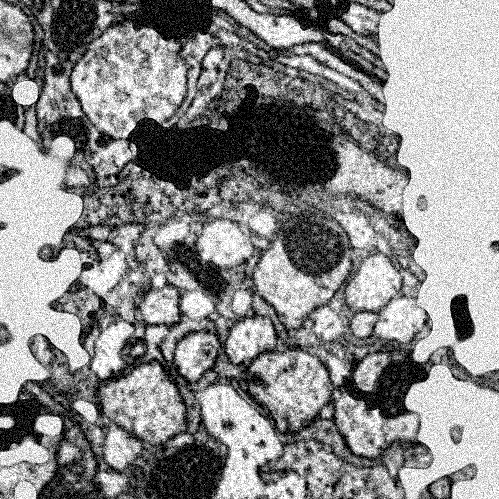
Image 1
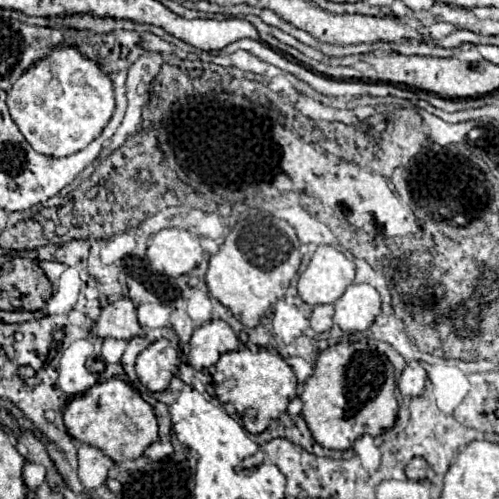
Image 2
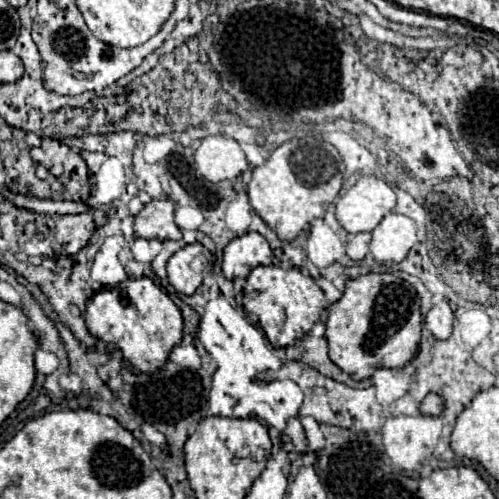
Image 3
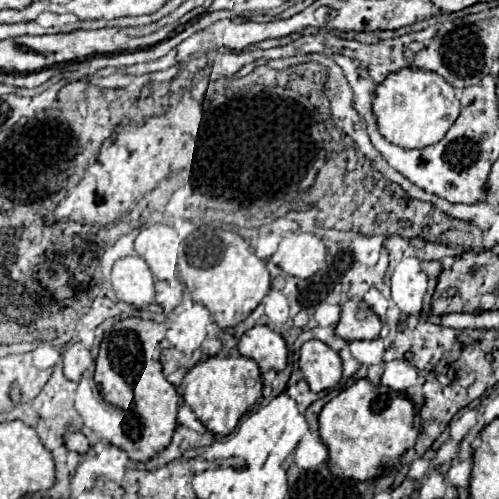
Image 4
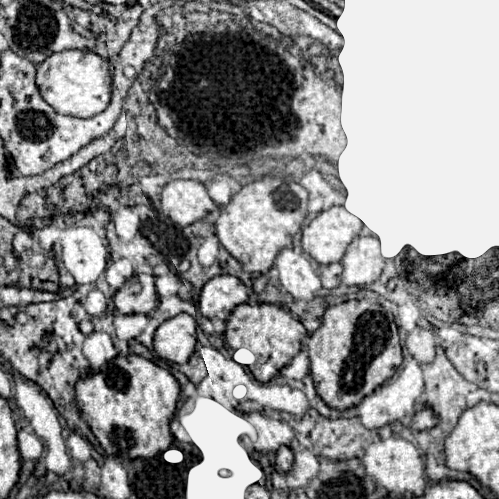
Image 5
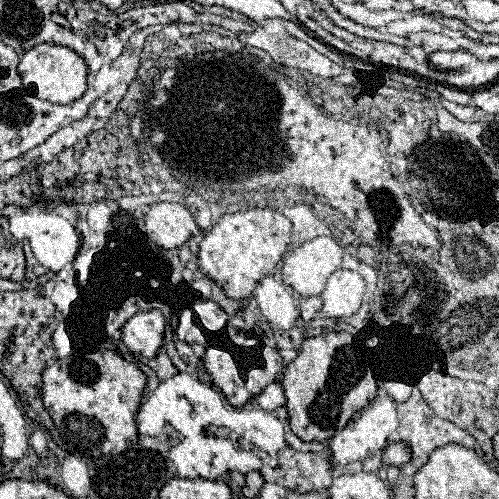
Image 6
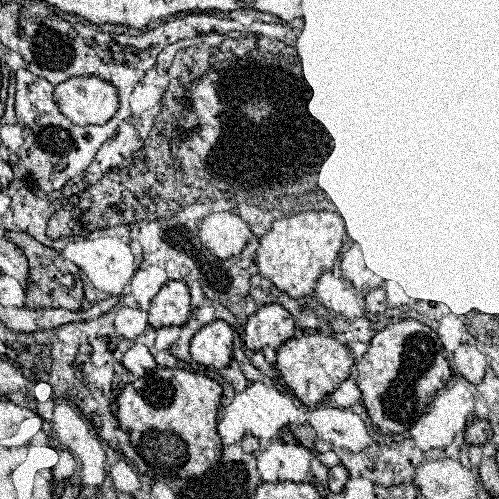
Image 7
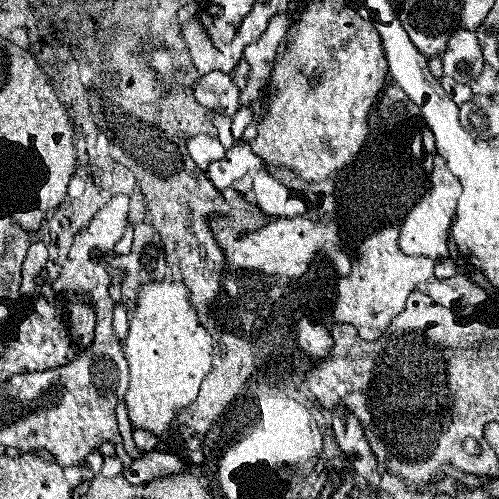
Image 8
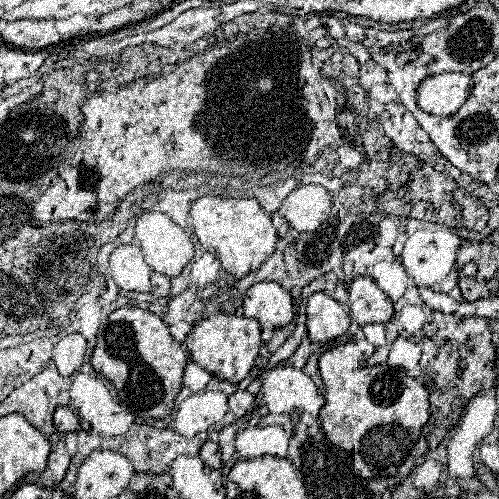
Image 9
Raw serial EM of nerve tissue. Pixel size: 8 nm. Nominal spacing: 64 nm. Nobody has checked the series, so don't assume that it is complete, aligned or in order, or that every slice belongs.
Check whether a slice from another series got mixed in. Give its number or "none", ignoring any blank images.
8

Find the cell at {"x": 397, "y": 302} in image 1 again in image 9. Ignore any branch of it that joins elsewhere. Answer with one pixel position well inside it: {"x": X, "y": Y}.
{"x": 129, "y": 272}

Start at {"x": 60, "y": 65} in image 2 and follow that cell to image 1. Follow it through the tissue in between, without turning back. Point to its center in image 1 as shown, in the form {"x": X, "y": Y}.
{"x": 131, "y": 79}

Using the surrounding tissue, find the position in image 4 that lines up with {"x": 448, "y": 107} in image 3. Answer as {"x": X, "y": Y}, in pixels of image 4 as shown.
{"x": 90, "y": 143}

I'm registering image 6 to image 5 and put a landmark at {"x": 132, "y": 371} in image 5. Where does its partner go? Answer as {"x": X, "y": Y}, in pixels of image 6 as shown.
{"x": 98, "y": 362}

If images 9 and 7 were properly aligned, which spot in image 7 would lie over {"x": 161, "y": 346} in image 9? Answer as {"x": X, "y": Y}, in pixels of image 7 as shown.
{"x": 378, "y": 364}

